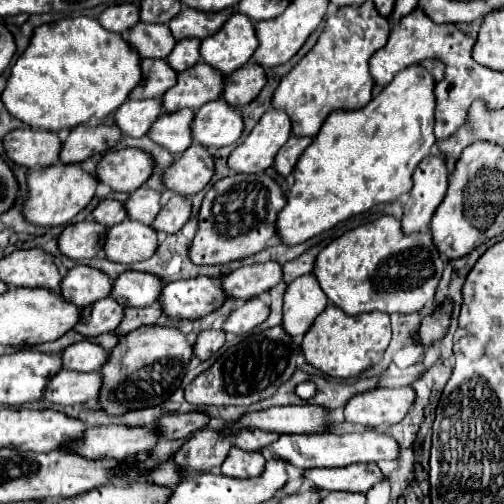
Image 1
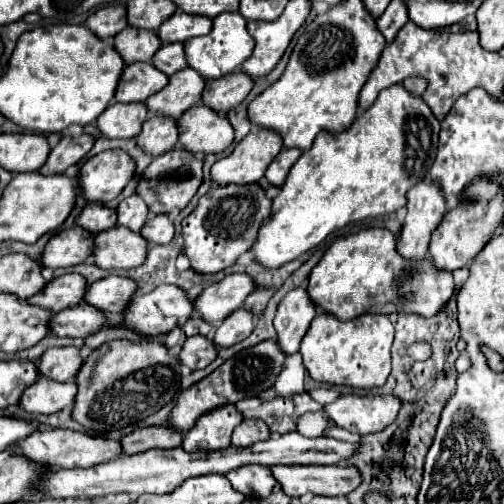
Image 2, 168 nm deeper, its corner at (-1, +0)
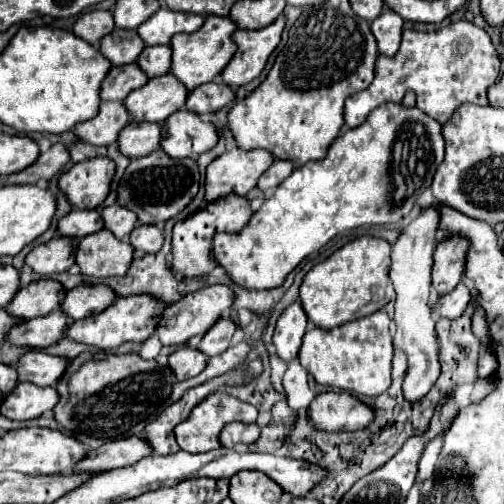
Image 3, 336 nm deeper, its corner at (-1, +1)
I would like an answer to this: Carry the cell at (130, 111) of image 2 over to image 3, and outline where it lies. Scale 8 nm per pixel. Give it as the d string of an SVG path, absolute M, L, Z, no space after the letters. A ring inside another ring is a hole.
M101 102L99 114L89 122L77 124L73 132L81 142L93 146L107 146L117 140L121 126L125 126L127 122L129 122L129 114L123 102Z

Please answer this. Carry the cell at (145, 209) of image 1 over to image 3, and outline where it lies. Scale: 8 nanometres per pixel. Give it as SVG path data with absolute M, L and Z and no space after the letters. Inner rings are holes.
M117 204L103 208L101 218L105 222L105 228L111 230L119 240L129 236L137 224L137 216L131 210L125 210L123 206L117 206Z

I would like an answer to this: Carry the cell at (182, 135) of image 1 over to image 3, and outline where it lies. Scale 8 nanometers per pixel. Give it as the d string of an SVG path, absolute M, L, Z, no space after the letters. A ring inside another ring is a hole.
M129 122L117 138L119 152L127 158L143 158L161 142L161 126L155 122Z

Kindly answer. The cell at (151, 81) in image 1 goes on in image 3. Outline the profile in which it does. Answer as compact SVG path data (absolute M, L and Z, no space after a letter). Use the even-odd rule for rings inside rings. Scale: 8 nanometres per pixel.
M137 64L113 66L101 82L101 100L125 100L131 90L141 88L145 82L147 76Z

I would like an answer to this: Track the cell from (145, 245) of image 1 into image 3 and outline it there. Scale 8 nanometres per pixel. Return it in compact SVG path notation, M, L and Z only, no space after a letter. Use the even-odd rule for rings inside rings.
M109 230L93 232L77 242L75 262L83 276L111 278L129 270L133 260L133 248L127 240L117 240Z

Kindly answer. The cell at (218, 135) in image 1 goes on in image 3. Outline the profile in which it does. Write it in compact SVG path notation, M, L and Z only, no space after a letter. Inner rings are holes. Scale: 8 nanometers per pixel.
M177 110L161 126L161 150L171 158L203 154L217 144L215 126L189 110Z

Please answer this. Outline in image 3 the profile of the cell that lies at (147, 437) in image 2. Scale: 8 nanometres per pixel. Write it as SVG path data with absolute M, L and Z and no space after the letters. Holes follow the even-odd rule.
M144 434L141 436L121 436L105 442L97 450L87 452L85 458L79 460L77 466L73 466L73 470L75 472L89 472L89 474L109 472L115 468L131 466L149 454L151 454L151 448L145 442Z

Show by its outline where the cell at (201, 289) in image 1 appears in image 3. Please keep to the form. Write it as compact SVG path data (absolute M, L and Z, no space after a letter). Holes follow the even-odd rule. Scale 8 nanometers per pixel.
M139 294L137 298L115 298L113 304L101 314L71 322L63 330L63 336L81 344L89 344L97 350L113 350L125 342L145 342L153 334L153 326L157 326L157 314L161 314L163 308L163 302L157 302L157 298L145 298L145 294Z

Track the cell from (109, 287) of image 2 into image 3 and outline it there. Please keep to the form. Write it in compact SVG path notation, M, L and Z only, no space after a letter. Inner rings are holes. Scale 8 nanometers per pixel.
M81 284L69 290L61 302L61 312L71 320L87 318L89 314L101 312L109 302L113 302L113 290L103 284Z

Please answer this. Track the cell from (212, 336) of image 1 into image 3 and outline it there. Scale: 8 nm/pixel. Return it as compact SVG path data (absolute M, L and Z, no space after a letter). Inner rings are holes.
M179 348L169 356L169 362L167 362L167 366L171 368L171 372L179 382L197 376L205 368L205 364L207 364L207 358L203 354L197 354L195 348Z

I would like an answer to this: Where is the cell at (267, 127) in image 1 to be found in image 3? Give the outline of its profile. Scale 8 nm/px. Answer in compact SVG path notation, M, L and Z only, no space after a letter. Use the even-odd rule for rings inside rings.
M233 146L207 166L205 200L215 202L229 194L247 196L271 162L273 156L265 154L265 150L245 152Z

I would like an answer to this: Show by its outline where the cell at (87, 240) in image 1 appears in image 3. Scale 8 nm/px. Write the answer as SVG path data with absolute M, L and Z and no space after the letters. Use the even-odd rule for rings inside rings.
M57 236L45 244L35 246L27 254L25 262L39 276L51 276L57 272L65 272L69 266L75 264L75 258L73 258L75 246L77 246L77 240Z

